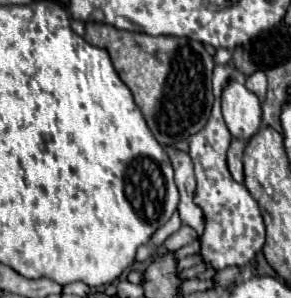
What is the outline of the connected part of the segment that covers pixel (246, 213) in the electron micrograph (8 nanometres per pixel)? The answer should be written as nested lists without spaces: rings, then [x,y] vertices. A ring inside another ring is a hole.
[[[229,64],[215,66],[213,70],[215,104],[213,104],[211,118],[203,130],[187,138],[189,156],[195,164],[195,178],[197,178],[193,202],[203,210],[203,218],[205,218],[205,230],[199,236],[199,244],[201,244],[199,254],[203,262],[215,270],[249,264],[249,260],[263,248],[263,242],[265,242],[265,224],[263,224],[259,206],[249,194],[249,190],[231,178],[225,162],[225,154],[231,144],[231,134],[221,116],[221,92],[229,84],[233,72],[235,70]]]

